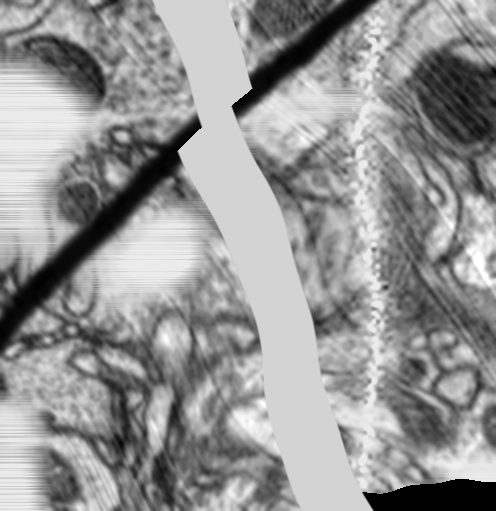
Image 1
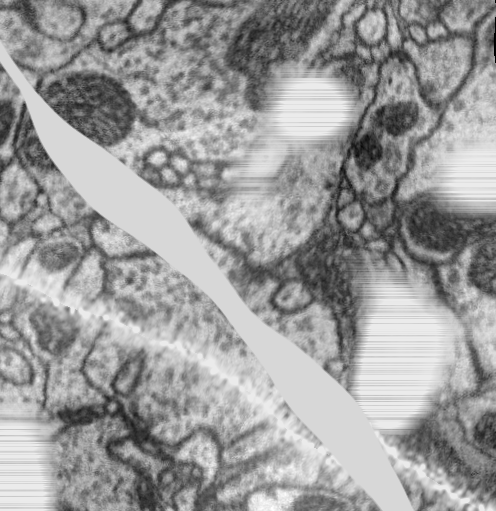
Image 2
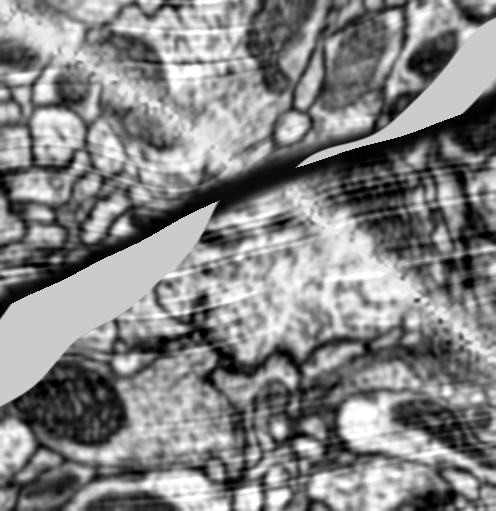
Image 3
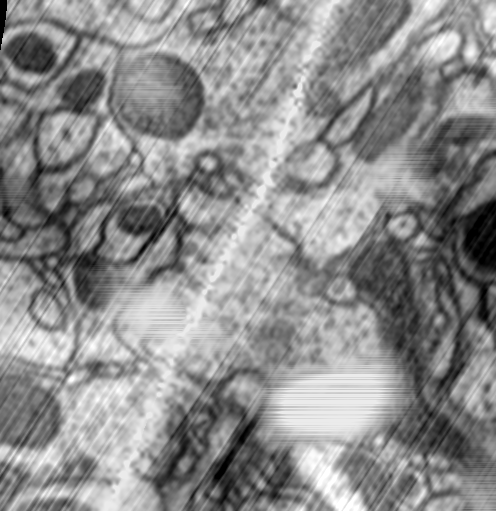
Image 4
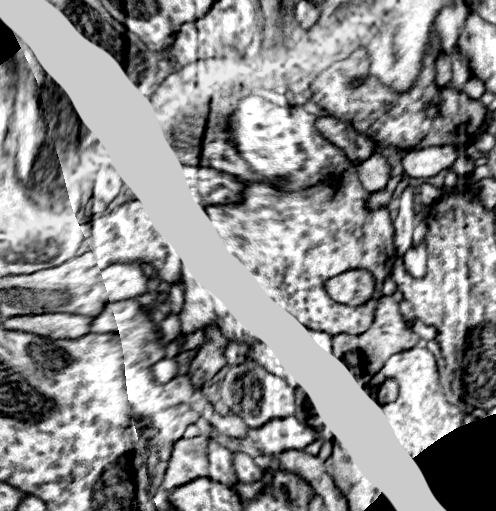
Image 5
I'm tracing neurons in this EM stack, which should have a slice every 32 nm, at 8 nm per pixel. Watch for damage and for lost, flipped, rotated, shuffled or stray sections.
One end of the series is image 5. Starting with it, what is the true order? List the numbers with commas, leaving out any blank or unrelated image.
5, 1, 4, 2, 3

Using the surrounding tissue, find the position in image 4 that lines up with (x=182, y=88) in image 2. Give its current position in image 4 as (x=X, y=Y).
(x=249, y=95)

